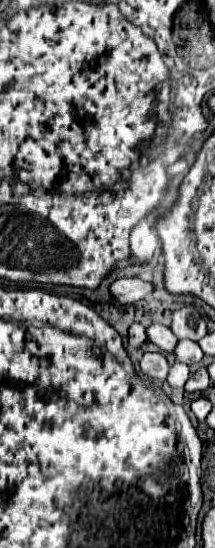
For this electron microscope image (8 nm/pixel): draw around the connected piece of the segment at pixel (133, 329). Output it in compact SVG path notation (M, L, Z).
M132 324L128 330L128 346L140 348L146 342L146 330L142 324Z

